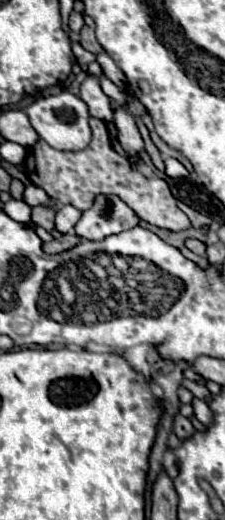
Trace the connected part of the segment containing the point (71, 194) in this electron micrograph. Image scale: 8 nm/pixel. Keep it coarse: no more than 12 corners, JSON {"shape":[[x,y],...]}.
{"shape":[[90,117],[92,141],[58,151],[42,139],[28,179],[60,203],[90,209],[116,195],[146,223],[188,229],[168,183],[116,153]]}

